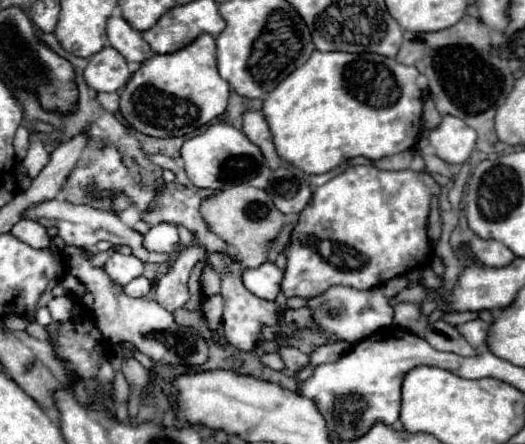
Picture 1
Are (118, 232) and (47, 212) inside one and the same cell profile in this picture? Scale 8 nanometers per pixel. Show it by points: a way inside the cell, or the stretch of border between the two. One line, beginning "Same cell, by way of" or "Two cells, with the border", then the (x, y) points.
Same cell, by way of (91, 218)

